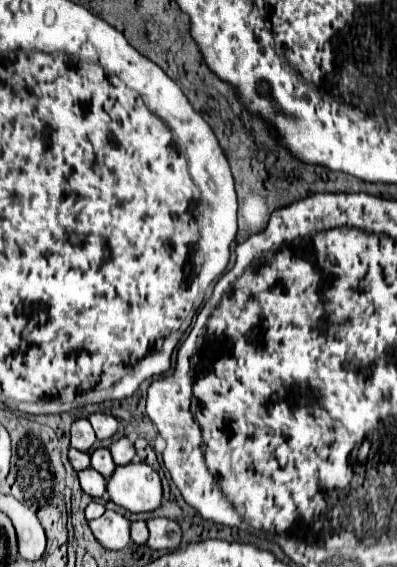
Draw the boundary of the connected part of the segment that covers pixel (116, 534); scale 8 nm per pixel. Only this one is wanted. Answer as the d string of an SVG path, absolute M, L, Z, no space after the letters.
M107 510L101 518L91 520L89 526L95 532L95 538L107 550L123 550L131 542L131 536L129 536L131 522L125 516L121 516L119 512Z

